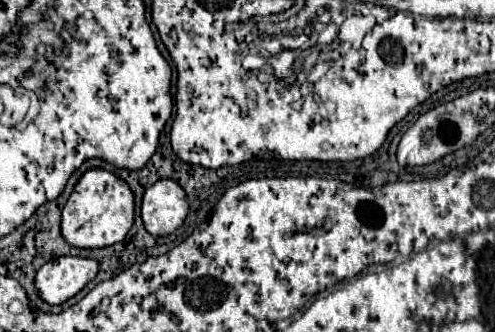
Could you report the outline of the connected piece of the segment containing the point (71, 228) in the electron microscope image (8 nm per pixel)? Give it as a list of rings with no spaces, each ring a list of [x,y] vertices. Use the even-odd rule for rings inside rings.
[[[89,169],[75,185],[69,201],[63,207],[61,233],[73,247],[107,247],[125,239],[133,225],[135,197],[127,181],[105,171]]]

